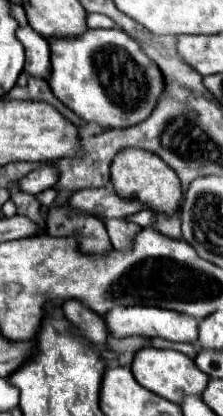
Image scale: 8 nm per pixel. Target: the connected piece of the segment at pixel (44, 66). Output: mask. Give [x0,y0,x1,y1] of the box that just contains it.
[16,26,50,78]

